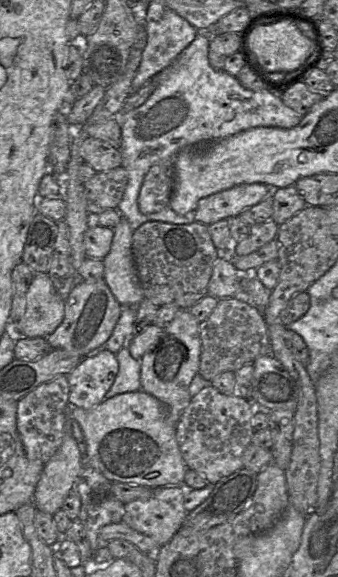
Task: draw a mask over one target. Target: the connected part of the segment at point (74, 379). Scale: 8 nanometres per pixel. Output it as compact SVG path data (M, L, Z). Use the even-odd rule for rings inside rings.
M108 350L82 358L79 365L67 375L69 405L91 409L102 403L117 373L116 354Z

